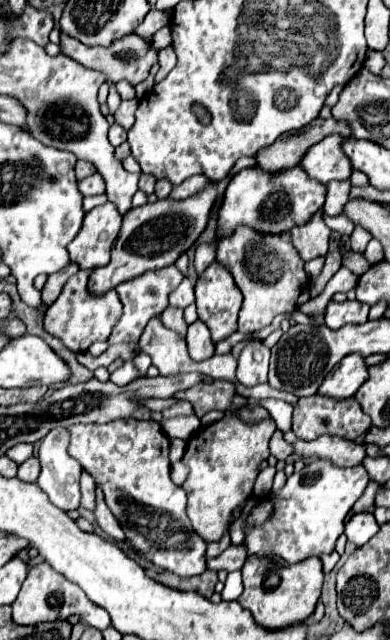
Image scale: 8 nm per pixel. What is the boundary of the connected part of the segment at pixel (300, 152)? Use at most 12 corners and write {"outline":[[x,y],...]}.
{"outline":[[316,119],[282,135],[256,155],[268,173],[294,167],[330,133],[352,135],[346,123]]}

